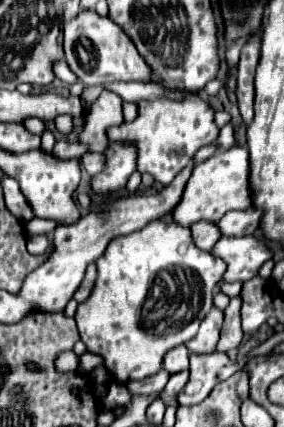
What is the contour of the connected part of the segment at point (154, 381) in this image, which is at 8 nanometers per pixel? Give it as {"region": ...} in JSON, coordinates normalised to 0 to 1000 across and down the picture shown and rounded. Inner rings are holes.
{"region":[[[563,867],[556,876],[535,876],[528,885],[507,885],[500,895],[451,895],[451,909],[465,923],[535,923],[556,918],[585,904],[599,876],[585,876],[585,867]]]}

